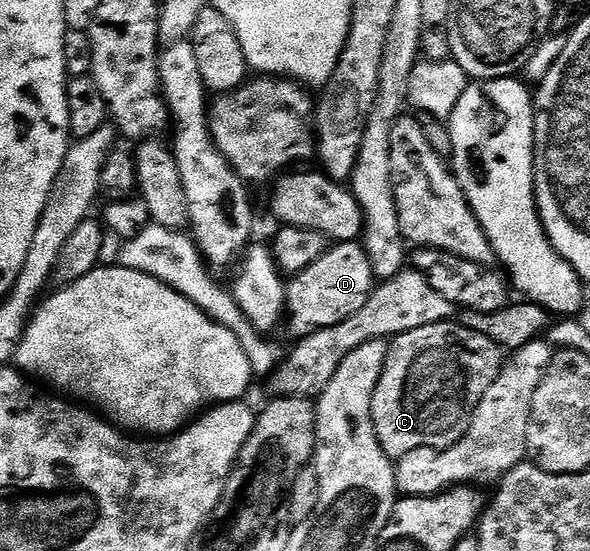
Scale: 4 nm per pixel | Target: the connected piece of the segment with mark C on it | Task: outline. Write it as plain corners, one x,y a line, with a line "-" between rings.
444,322
433,326
421,326
390,341
385,358
385,370
381,370
381,382
373,390
373,426
385,454
397,461
409,450
422,448
452,448
469,430
473,414
485,398
485,390
493,386
497,374
503,369
505,356
501,348
489,338
467,329
460,322

